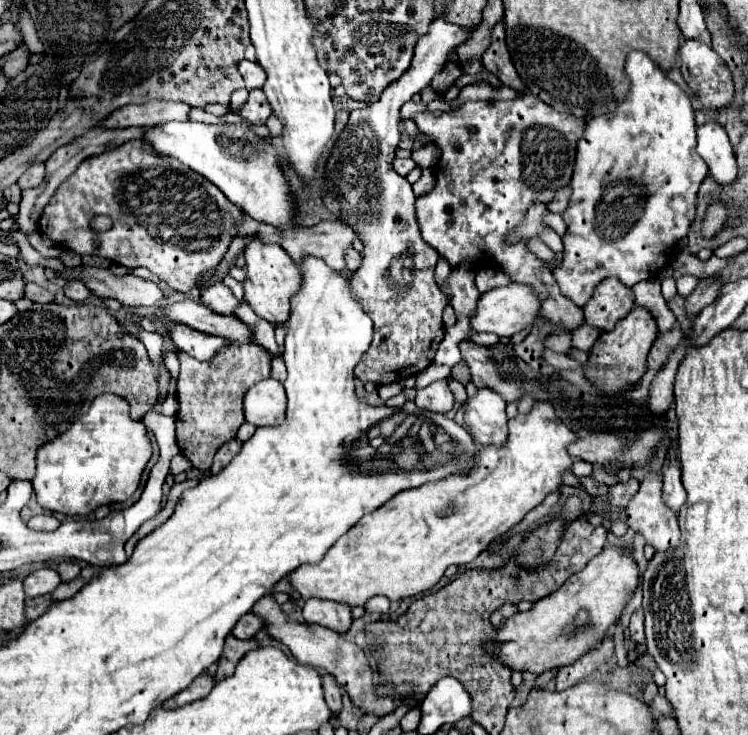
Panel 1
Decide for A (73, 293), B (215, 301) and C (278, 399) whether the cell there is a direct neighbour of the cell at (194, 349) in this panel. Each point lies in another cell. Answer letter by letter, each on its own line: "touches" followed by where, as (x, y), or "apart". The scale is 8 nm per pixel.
A: apart
B: apart
C: apart

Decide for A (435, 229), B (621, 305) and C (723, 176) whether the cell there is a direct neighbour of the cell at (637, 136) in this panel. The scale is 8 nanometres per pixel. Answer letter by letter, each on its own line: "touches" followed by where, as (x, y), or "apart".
A: touches (562, 293)
B: touches (602, 281)
C: touches (699, 154)

